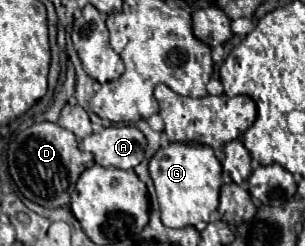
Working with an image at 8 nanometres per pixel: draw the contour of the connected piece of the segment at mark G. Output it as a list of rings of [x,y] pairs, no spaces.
[[[170,142],[150,158],[148,170],[153,182],[153,187],[148,188],[150,205],[160,204],[164,226],[196,226],[198,222],[208,222],[210,212],[218,208],[222,166],[210,146],[200,142]]]

